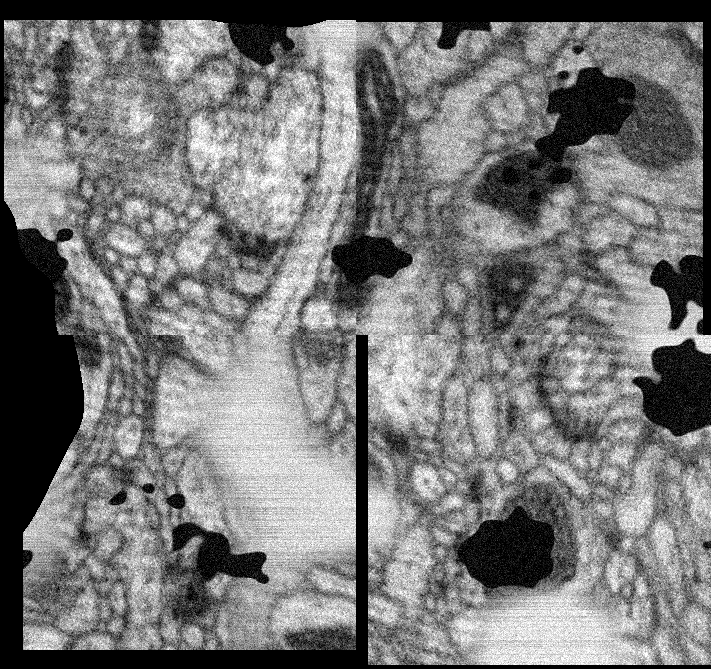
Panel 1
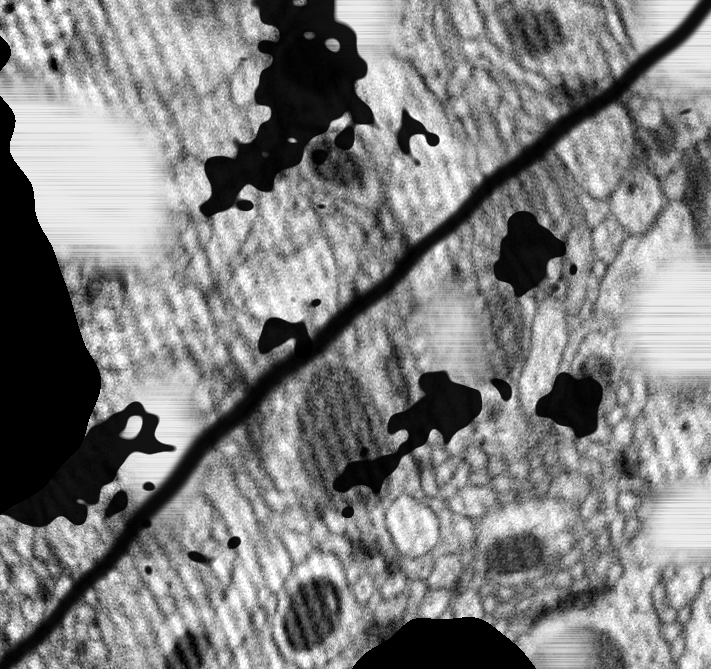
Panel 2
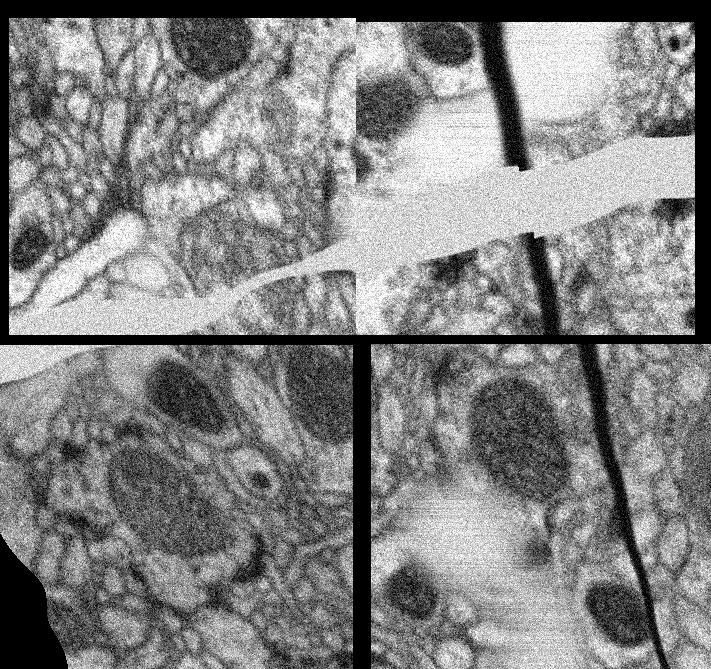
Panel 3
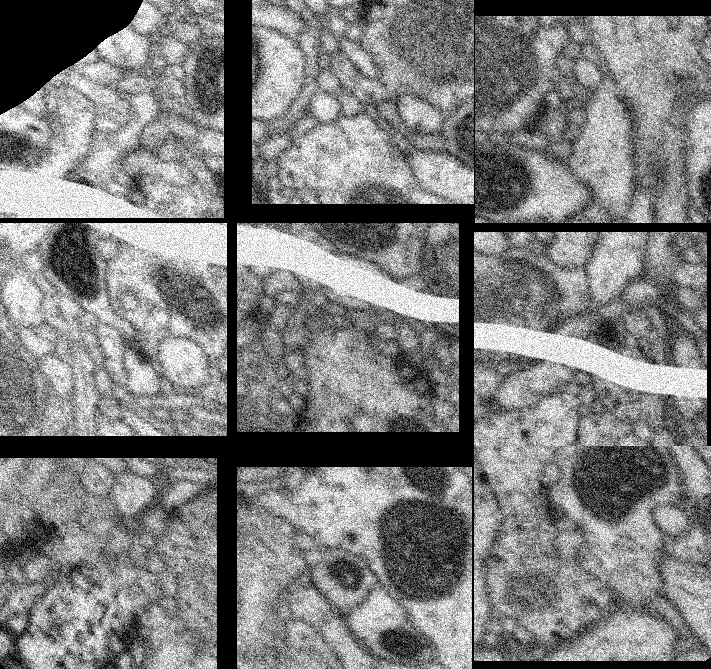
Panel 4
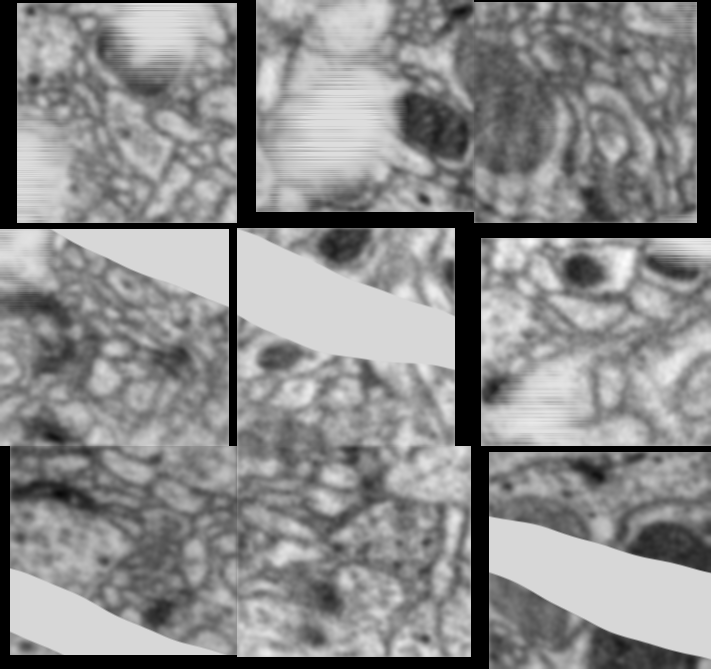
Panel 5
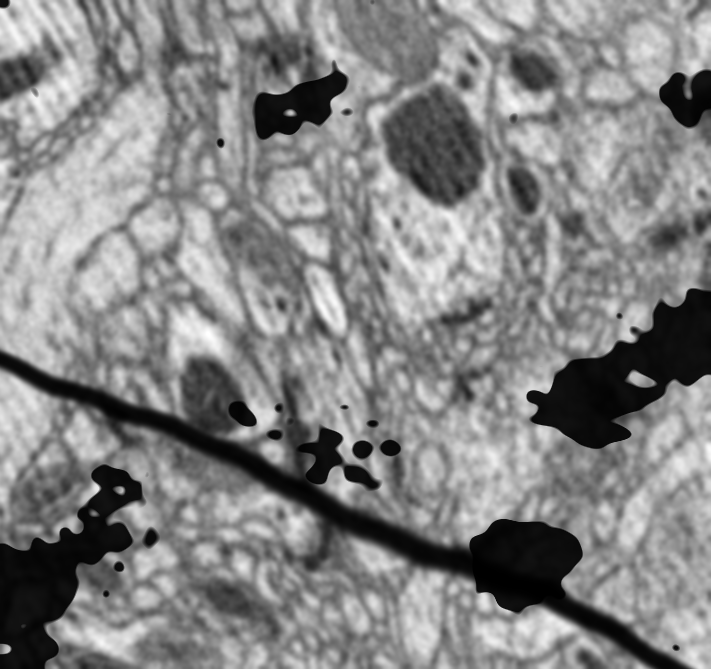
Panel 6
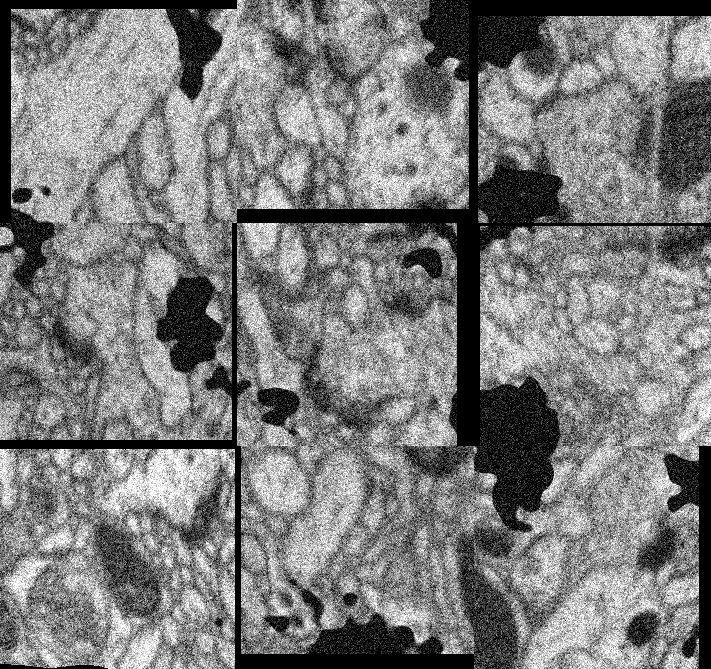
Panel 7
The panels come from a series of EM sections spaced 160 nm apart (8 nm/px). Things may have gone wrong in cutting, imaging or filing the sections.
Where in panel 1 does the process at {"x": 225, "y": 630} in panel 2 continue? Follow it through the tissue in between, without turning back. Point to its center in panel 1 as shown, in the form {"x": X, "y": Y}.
{"x": 637, "y": 659}

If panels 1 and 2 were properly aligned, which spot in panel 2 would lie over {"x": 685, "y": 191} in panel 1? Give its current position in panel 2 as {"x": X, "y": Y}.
{"x": 188, "y": 88}

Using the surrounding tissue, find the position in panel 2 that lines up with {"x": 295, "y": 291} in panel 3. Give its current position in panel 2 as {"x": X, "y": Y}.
{"x": 493, "y": 219}

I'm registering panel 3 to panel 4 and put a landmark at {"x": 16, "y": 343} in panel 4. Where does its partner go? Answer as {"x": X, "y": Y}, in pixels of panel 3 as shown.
{"x": 679, "y": 479}

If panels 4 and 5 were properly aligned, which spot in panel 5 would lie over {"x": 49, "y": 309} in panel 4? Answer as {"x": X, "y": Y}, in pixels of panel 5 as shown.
{"x": 292, "y": 363}

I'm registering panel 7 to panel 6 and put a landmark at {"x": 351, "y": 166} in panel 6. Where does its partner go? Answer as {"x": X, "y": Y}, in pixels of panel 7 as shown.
{"x": 337, "y": 96}

